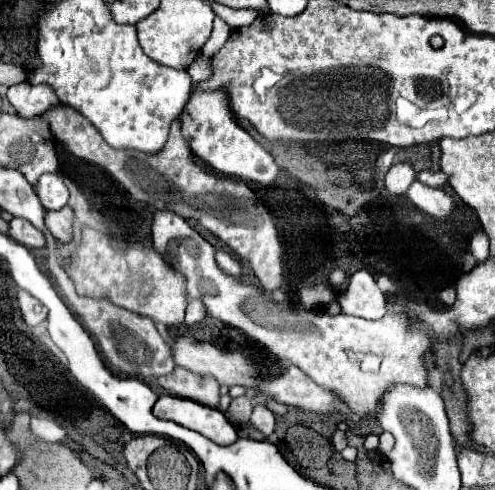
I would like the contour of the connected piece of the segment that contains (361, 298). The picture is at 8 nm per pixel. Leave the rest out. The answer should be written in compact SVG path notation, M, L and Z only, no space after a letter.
M360 269L356 271L350 281L346 291L338 299L340 311L346 315L356 315L356 317L366 317L366 319L380 319L388 313L386 309L386 297L376 285L374 277Z

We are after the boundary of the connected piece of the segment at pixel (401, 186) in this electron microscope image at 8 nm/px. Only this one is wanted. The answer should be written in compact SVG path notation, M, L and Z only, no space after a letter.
M398 163L388 171L384 181L386 181L386 189L392 195L404 195L414 179L416 179L416 171L412 169L412 165L410 163Z

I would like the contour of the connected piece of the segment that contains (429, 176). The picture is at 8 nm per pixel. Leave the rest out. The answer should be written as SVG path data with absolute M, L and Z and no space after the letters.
M422 171L418 173L418 179L424 183L424 185L430 185L430 187L444 187L448 183L448 175L442 173L442 171Z

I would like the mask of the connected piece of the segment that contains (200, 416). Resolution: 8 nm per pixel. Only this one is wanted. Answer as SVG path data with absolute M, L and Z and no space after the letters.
M162 395L154 405L154 413L160 419L170 419L182 427L198 431L218 445L232 445L238 439L234 425L224 417L224 413L196 401Z

